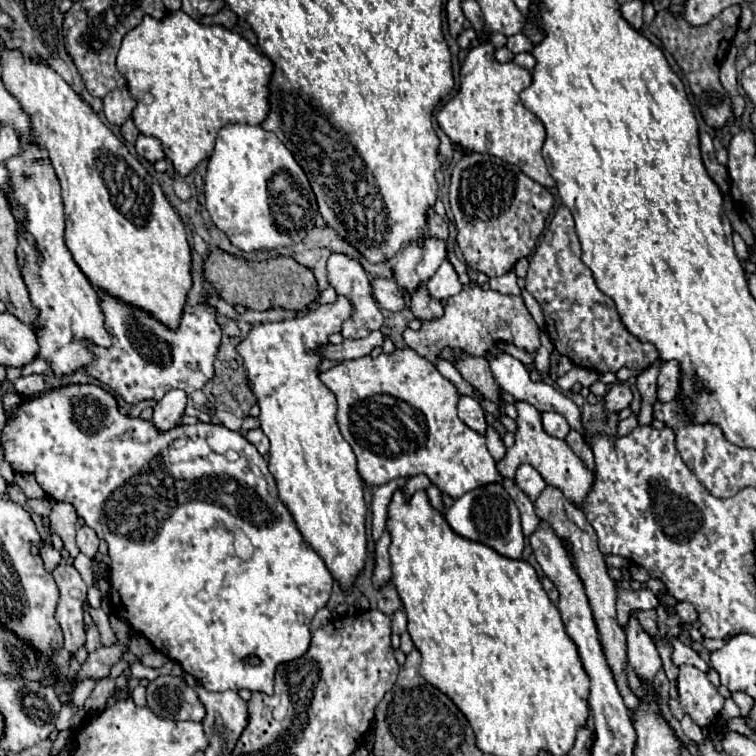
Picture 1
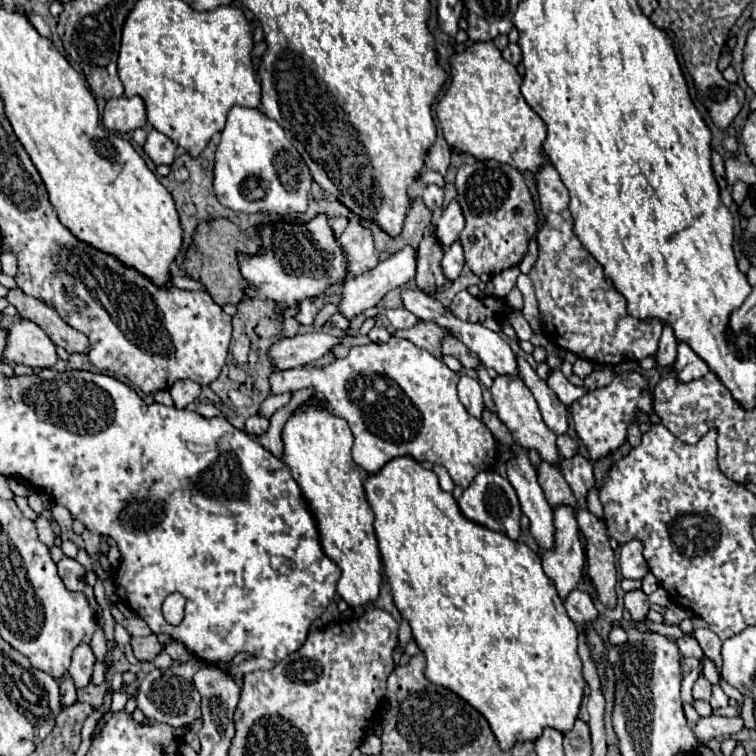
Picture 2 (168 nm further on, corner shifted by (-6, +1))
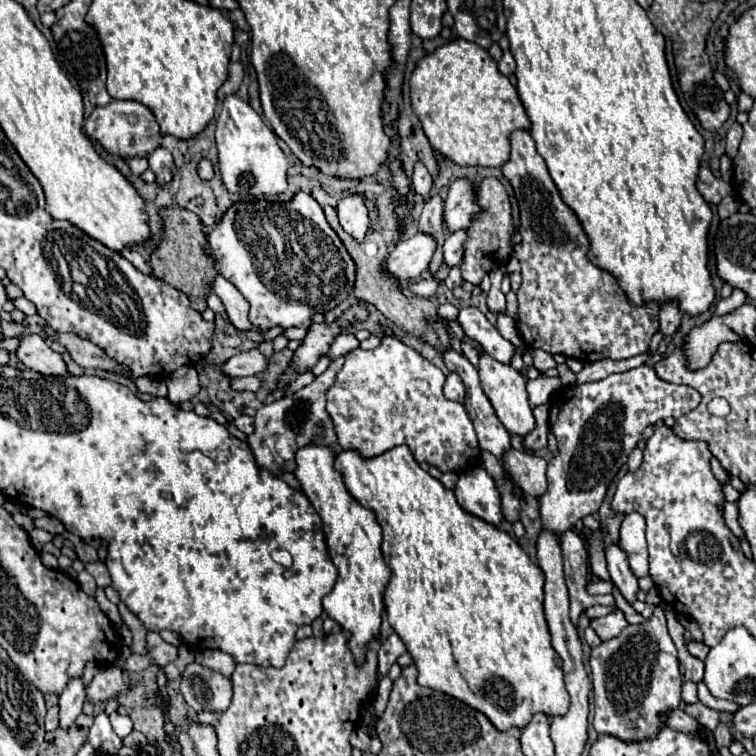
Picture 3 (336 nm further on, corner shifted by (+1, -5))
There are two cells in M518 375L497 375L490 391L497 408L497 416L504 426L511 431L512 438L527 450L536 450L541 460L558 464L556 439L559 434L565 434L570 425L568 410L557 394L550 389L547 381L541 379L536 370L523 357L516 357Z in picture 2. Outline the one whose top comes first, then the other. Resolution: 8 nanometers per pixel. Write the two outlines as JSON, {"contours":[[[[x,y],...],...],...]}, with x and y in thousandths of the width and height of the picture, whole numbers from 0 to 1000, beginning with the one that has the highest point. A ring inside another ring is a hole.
{"contours":[[[[688,471],[683,472],[683,475],[685,497],[693,504],[694,511],[702,517],[705,525],[708,525],[720,563],[735,573],[737,577],[747,574],[754,562],[751,538],[739,530],[737,521],[728,515],[724,504],[710,496],[709,489],[700,483],[701,480],[696,475]]],[[[657,496],[648,517],[657,540],[657,550],[660,550],[661,558],[672,565],[672,570],[676,570],[681,585],[697,595],[713,598],[716,608],[737,615],[741,608],[737,598],[737,574],[720,563],[713,537],[709,534],[708,525],[705,525],[702,517],[694,511],[693,504],[685,496]]]]}

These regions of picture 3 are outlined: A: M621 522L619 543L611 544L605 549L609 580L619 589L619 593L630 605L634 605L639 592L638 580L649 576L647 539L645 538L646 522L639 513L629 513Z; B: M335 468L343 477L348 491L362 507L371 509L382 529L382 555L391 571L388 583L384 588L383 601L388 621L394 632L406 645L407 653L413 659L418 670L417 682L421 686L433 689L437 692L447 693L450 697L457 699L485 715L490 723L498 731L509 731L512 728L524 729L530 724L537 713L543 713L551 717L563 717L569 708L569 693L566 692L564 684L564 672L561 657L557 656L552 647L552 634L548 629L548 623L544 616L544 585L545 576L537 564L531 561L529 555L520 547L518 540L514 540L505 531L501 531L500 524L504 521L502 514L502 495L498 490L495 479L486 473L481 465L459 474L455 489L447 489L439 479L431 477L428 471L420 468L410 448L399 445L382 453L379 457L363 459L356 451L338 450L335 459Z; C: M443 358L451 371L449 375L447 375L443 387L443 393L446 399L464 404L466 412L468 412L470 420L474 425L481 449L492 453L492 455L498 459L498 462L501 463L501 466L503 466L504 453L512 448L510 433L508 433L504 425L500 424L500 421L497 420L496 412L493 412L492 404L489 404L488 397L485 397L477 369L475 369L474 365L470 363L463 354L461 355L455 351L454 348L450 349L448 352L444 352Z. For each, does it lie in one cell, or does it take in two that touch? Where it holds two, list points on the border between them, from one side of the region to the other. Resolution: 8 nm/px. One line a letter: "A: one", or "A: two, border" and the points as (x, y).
A: two, border (618, 543), (619, 548), (625, 555), (625, 560), (631, 573), (637, 580)
B: two, border (453, 491), (455, 500), (462, 508), (489, 524), (498, 527)
C: two, border (451, 372), (455, 372), (463, 383), (465, 389), (464, 403)

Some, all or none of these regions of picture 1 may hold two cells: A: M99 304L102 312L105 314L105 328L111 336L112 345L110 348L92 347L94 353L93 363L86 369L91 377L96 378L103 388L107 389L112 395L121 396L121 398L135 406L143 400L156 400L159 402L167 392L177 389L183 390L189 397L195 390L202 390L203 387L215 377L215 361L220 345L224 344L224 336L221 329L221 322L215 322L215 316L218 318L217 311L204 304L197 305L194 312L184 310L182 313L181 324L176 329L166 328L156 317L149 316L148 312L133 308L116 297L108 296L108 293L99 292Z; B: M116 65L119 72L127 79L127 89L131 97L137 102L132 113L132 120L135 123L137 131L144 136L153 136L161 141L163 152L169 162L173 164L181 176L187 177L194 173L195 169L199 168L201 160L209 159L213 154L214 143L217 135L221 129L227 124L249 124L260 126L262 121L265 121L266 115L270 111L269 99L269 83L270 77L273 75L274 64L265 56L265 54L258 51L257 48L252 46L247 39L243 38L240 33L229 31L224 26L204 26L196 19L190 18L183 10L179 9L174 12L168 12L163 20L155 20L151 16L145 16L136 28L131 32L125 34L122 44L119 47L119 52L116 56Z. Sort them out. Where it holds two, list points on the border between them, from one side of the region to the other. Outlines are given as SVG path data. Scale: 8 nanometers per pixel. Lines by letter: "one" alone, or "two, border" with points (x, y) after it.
A: one
B: one

